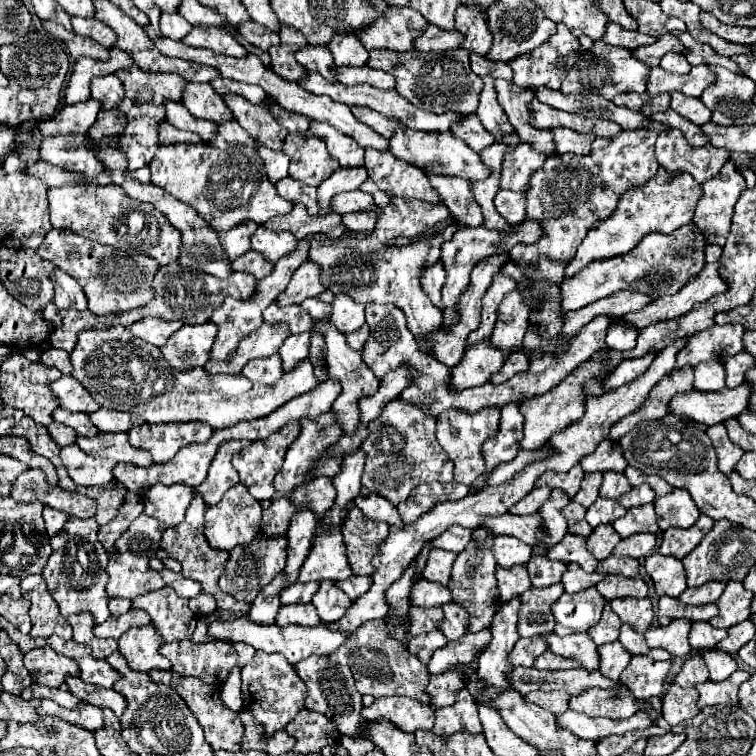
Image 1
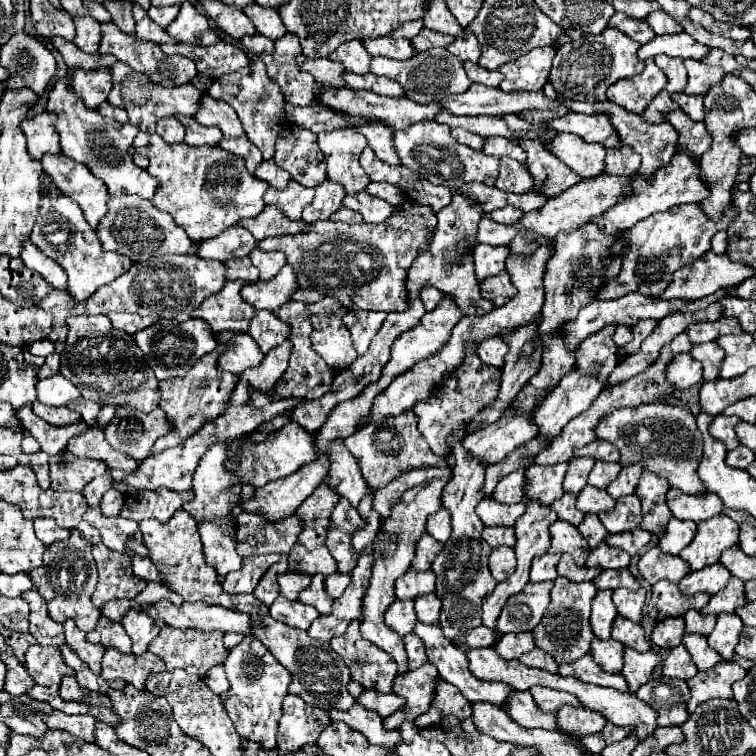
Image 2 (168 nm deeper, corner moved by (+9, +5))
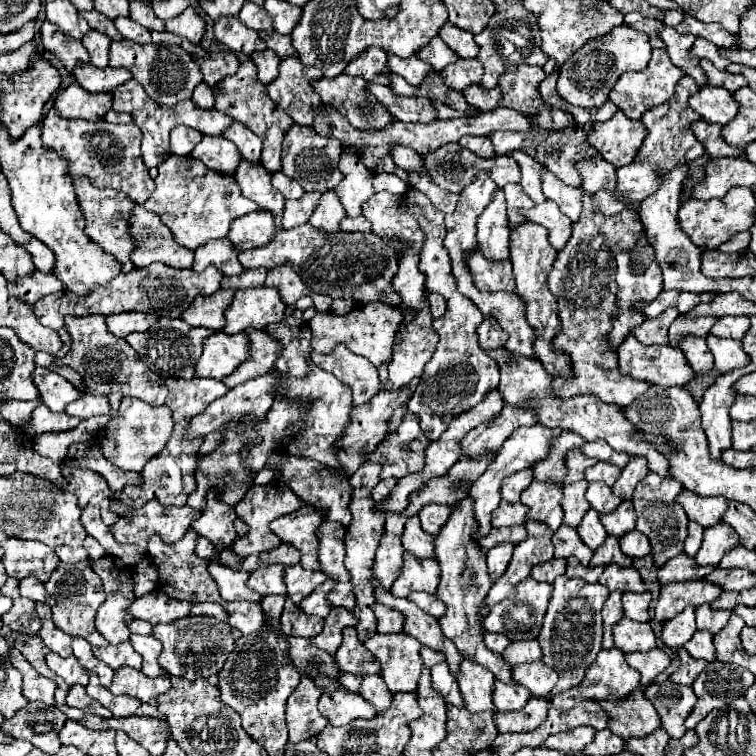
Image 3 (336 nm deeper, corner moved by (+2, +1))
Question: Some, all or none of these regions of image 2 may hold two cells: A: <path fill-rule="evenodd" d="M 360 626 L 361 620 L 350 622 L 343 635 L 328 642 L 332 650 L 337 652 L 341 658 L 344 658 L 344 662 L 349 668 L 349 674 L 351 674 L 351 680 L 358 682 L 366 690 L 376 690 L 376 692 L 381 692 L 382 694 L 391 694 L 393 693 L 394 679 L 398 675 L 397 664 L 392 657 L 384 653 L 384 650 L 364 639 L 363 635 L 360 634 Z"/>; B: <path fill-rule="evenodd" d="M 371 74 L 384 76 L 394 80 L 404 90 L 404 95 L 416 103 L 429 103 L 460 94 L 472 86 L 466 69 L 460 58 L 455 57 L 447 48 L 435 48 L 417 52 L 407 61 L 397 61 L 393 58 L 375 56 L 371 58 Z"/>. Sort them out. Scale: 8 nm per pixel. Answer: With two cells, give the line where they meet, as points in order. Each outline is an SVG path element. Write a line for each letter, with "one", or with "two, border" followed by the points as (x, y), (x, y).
A: one
B: one

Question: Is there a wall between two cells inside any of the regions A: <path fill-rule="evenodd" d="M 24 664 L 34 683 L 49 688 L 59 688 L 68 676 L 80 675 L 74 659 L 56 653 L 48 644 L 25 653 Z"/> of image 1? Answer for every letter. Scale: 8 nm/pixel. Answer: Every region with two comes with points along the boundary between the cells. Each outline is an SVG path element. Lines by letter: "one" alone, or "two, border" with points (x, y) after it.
A: one

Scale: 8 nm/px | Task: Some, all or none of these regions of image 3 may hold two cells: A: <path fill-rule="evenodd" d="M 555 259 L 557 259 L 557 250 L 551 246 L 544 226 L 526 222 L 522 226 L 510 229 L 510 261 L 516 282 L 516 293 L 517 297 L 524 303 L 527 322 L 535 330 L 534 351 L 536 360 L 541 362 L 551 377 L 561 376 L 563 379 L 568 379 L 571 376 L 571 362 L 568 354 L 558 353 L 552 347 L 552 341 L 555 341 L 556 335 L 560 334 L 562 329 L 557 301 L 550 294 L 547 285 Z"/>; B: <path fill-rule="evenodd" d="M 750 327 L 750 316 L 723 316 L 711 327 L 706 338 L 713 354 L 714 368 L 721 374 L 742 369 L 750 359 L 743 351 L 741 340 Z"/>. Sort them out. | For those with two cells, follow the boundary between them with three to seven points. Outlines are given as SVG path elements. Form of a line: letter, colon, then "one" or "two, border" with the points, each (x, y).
A: one
B: two, border (710, 334), (725, 337), (740, 340)

